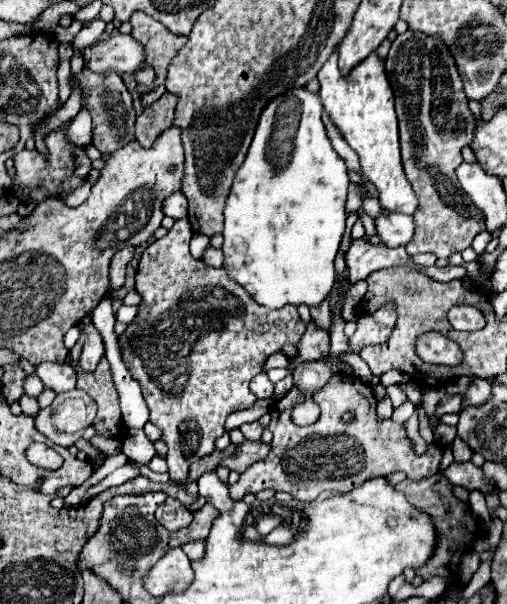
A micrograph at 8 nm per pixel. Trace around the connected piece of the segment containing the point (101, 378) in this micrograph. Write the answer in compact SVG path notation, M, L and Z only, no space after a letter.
M81 331L78 342L70 350L71 365L78 376L76 387L86 390L98 404L98 414L96 414L96 420L92 424L96 428L96 432L102 436L110 436L110 438L124 438L124 430L120 428L118 390L114 386L108 360L102 358L98 368L92 374L88 374L78 367L77 361L85 338L85 333Z

